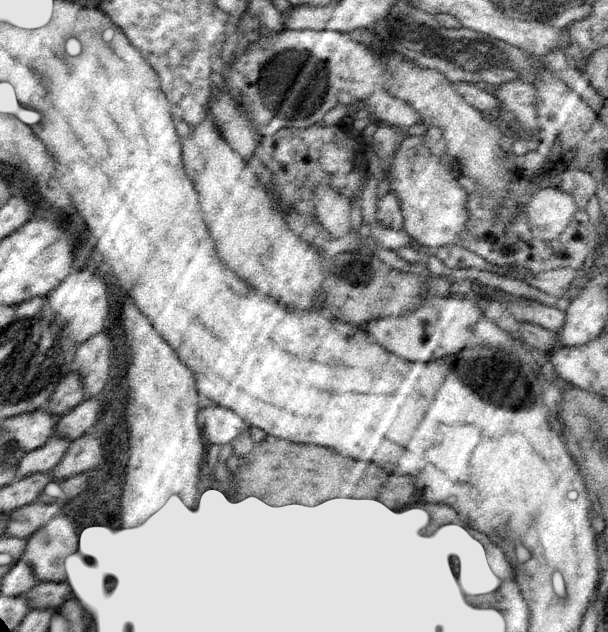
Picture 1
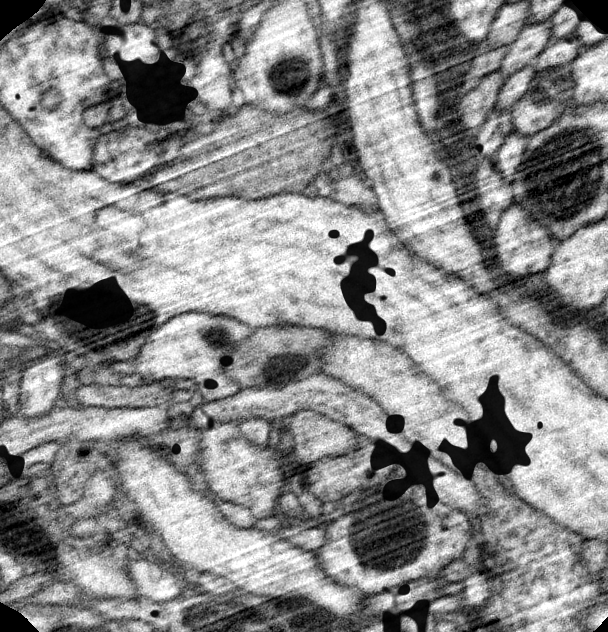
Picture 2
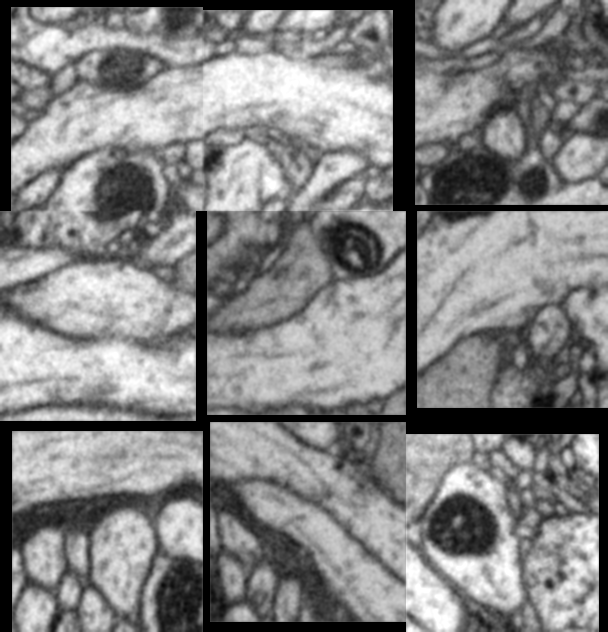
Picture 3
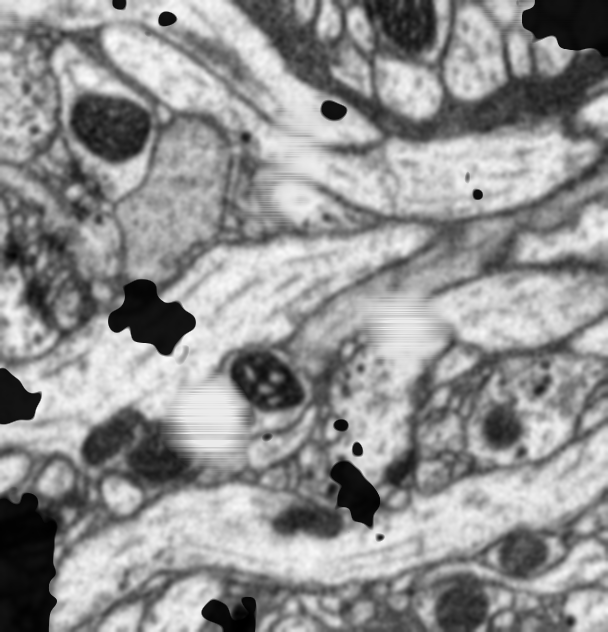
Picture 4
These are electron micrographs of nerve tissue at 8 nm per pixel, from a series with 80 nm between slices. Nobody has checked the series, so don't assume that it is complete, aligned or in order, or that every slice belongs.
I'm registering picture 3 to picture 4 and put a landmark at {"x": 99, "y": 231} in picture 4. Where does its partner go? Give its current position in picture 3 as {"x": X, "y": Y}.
{"x": 513, "y": 403}

